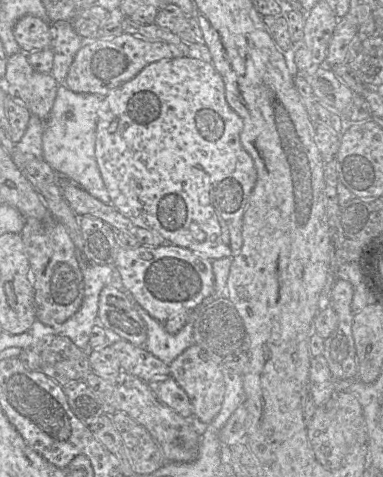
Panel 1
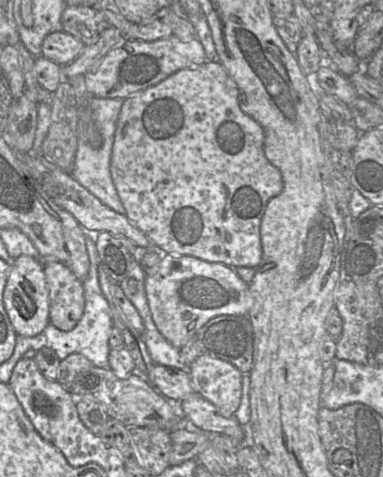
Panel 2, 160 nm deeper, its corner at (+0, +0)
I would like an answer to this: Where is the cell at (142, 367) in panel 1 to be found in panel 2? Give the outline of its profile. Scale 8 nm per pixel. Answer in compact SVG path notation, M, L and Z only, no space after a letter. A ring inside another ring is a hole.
M154 364L146 374L149 383L172 402L180 402L195 393L188 370Z

